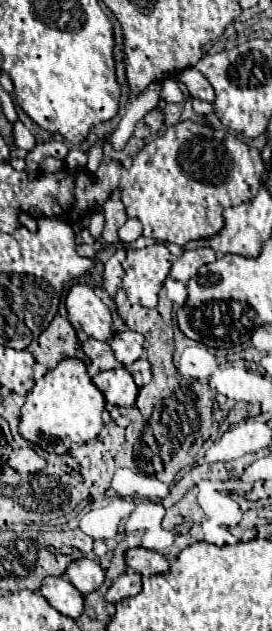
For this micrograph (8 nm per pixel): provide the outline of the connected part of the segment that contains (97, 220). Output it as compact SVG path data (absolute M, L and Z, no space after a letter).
M93 212L91 214L91 222L89 222L89 232L93 238L101 238L101 232L103 232L103 226L105 226L105 218L101 212Z

